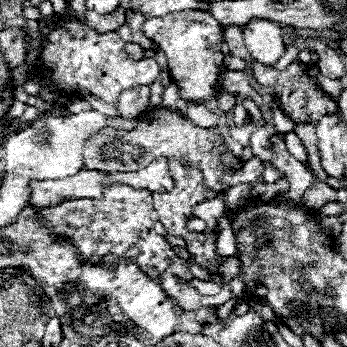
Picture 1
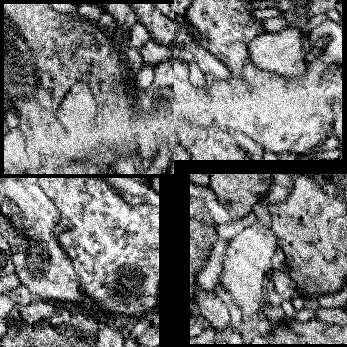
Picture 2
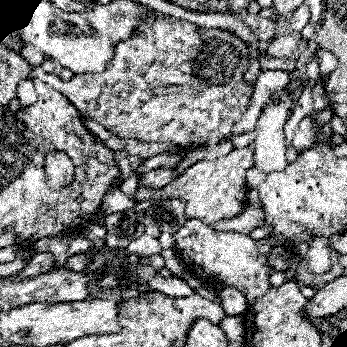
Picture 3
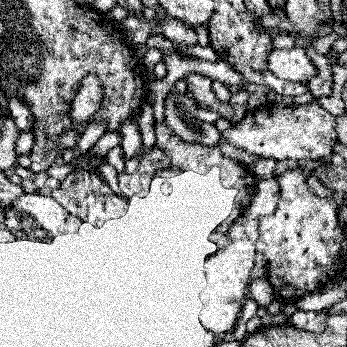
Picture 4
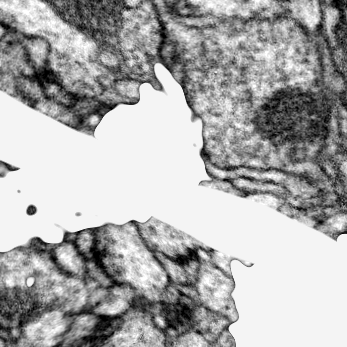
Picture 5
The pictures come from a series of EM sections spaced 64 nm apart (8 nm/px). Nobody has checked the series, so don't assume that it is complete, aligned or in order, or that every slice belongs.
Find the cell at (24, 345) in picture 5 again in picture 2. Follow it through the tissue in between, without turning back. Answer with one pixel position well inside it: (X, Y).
(281, 54)

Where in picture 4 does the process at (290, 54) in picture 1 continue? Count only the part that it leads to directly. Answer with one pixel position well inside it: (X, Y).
(281, 42)

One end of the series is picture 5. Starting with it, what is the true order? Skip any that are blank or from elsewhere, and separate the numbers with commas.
5, 3, 2, 4, 1

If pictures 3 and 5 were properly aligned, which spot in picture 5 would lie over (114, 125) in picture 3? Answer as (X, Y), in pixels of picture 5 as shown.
(188, 74)

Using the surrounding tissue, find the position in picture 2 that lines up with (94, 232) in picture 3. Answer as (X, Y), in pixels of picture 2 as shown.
(142, 82)

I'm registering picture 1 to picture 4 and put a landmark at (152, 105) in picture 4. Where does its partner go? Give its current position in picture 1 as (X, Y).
(238, 191)

